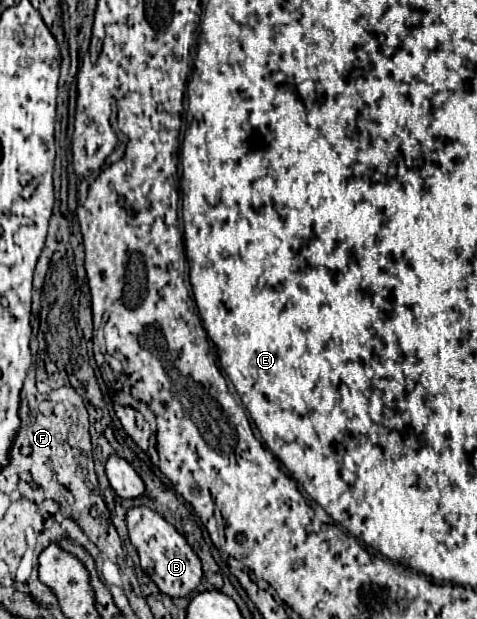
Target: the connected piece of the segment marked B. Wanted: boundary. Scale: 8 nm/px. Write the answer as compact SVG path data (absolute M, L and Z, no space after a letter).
M133 506L125 514L129 540L135 546L143 572L157 584L157 588L173 598L187 596L191 590L195 590L203 578L201 562L187 544L187 540L157 512L153 512L147 506Z

